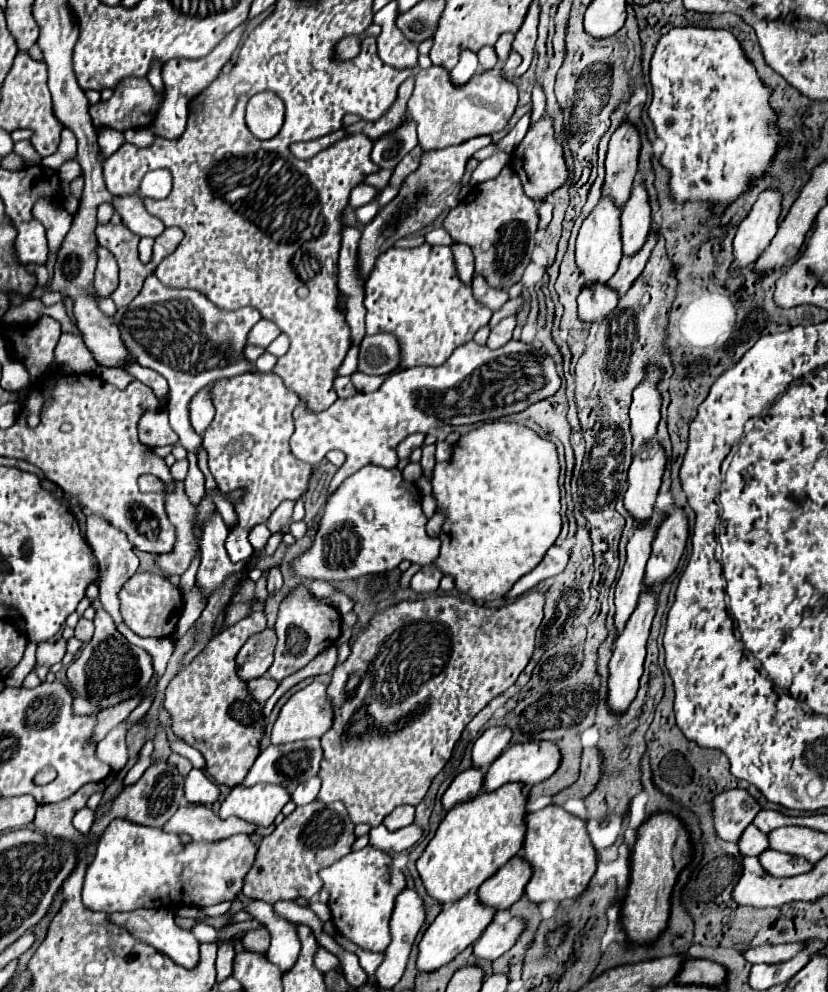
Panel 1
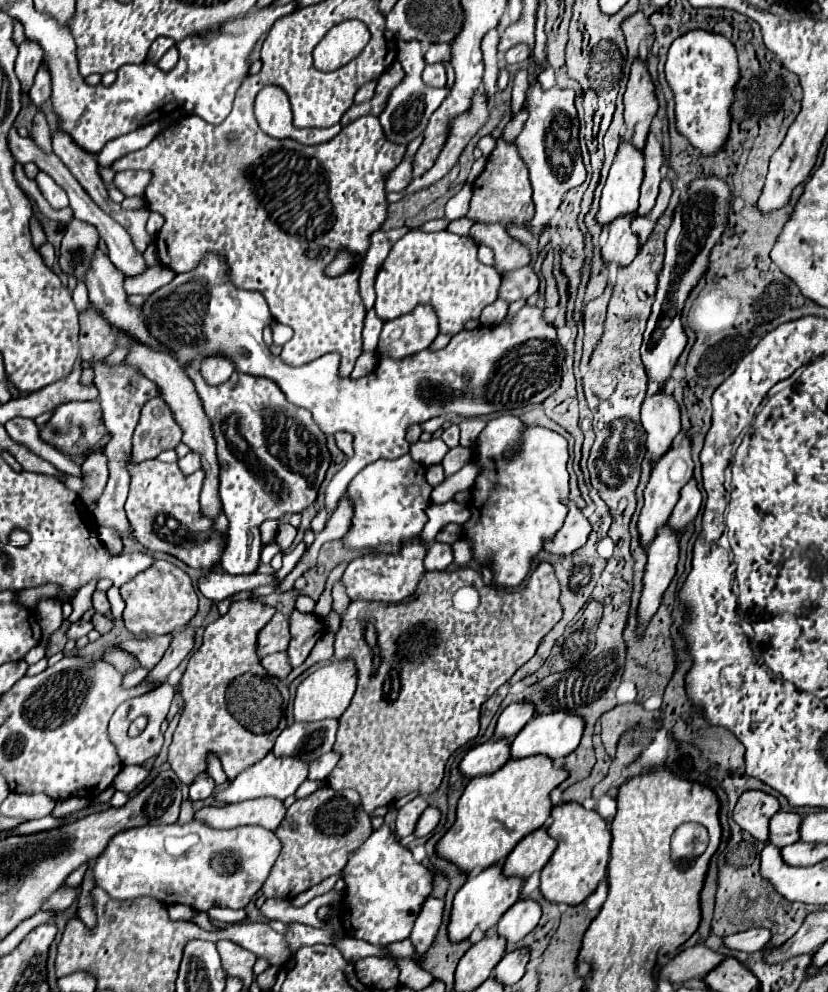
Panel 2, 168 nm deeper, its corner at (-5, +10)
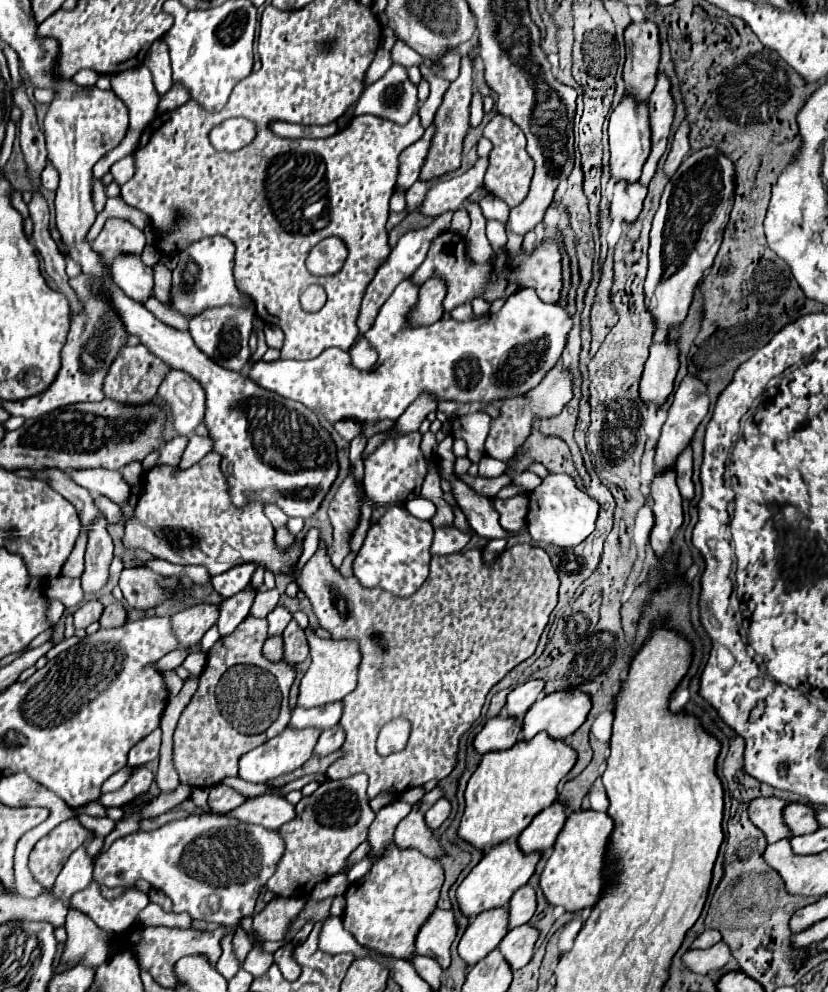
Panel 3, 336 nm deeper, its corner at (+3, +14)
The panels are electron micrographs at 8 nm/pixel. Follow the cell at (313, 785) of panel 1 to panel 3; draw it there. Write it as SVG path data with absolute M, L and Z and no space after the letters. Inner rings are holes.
M335 724L333 728L327 728L325 732L321 732L315 754L325 756L329 752L335 752L335 750L339 750L343 746L343 740L345 740L345 732L343 732L343 728L339 724Z

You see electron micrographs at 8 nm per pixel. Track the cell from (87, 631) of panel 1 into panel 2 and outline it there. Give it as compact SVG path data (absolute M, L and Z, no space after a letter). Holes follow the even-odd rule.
M95 612L95 614L93 614L91 622L93 622L93 628L95 628L99 634L105 634L105 632L109 632L109 630L111 630L111 626L113 626L111 618L107 618L107 616L99 614L99 612Z

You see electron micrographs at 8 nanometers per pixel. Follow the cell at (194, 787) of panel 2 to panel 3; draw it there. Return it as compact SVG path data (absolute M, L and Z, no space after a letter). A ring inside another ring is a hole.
M193 788L193 794L191 794L191 800L197 804L197 808L201 808L203 812L211 812L209 804L207 804L207 796L209 796L209 790L207 788Z

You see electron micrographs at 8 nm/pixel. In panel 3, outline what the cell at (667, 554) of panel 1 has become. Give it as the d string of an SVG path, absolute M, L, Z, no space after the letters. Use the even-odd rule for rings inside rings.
M691 444L681 452L681 456L677 458L677 486L681 490L683 498L693 498L693 452L691 452Z

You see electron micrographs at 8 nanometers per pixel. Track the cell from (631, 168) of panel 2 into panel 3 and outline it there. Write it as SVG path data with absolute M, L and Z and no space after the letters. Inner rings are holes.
M631 94L623 96L609 118L609 148L611 148L611 176L615 180L639 180L641 168L651 152L651 126L647 102L635 100Z

